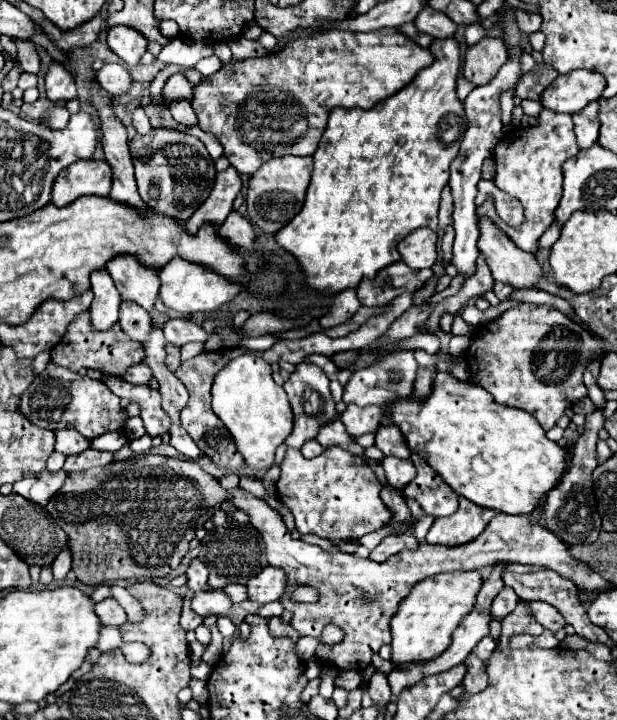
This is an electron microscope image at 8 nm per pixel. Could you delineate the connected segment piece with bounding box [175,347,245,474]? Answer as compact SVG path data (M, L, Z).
M238 347L231 350L221 350L221 352L203 352L191 360L185 360L181 364L181 368L175 372L175 376L185 384L185 388L189 390L189 402L187 406L183 408L181 412L181 426L189 432L189 436L195 440L195 444L199 446L199 450L209 456L209 460L221 468L223 472L243 472L245 468L245 460L243 456L237 452L235 448L235 442L229 434L229 430L225 428L225 424L215 416L215 412L211 410L211 384L213 384L213 378L215 374L231 360L244 353L244 348Z

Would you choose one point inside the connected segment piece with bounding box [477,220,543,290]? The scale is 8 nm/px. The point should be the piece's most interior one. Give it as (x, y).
(509, 264)

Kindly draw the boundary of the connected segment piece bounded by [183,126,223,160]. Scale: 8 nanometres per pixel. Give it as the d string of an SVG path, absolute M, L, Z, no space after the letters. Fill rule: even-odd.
M193 126L193 128L185 128L183 130L185 134L191 134L191 136L197 136L203 144L205 144L205 148L207 148L207 152L211 154L211 158L213 160L217 160L217 158L221 158L223 156L223 148L221 148L221 144L219 144L219 140L217 138L213 138L213 136L209 136L209 134L205 134L203 130L199 130L197 126Z

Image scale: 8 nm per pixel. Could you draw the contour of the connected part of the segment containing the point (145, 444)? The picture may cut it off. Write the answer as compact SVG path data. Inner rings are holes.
M145 434L136 440L130 441L129 447L138 455L146 454L152 447L152 438Z

